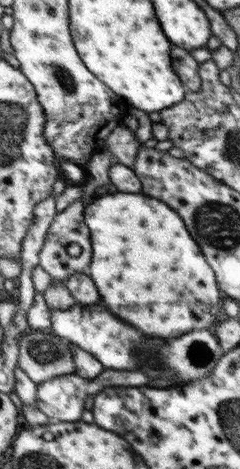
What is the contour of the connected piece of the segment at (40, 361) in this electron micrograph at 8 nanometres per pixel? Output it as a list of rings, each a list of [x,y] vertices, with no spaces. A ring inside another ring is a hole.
[[[51,329],[25,332],[18,346],[17,364],[36,384],[75,373],[68,341],[60,339]]]

